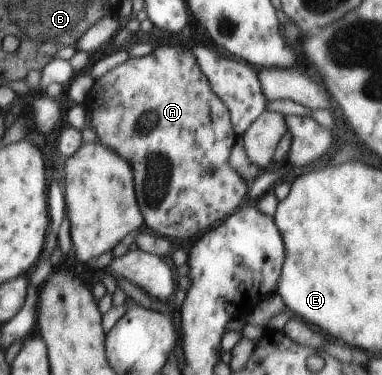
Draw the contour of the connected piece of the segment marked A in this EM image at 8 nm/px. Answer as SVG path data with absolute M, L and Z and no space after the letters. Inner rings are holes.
M159 46L145 58L129 58L94 80L83 106L88 123L97 131L98 141L130 164L139 211L152 233L173 240L193 239L232 216L245 200L250 183L229 166L231 150L237 139L229 110L213 93L189 48ZM105 92L115 98L107 102L109 114L105 112Z

